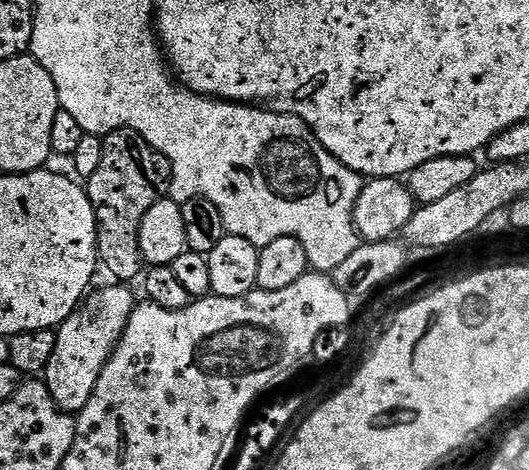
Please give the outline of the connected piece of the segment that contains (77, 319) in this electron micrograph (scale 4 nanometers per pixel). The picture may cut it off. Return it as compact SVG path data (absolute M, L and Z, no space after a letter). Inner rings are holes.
M110 283L99 293L91 292L84 304L63 325L58 326L56 351L52 351L52 359L48 359L44 380L56 407L65 413L81 413L88 399L92 399L96 379L100 379L100 371L104 371L134 310L136 298L130 289L133 288L122 283Z

